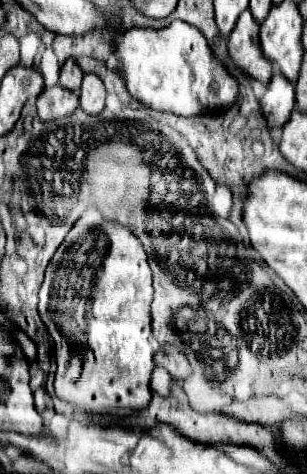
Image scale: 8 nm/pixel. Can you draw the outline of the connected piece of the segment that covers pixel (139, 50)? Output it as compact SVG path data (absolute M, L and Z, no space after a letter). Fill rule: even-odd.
M173 21L165 29L133 27L127 31L119 31L113 37L113 55L117 57L117 71L123 79L129 95L151 109L169 111L169 113L175 113L181 117L193 117L193 115L201 115L205 111L213 111L213 109L231 105L237 97L237 81L225 71L221 61L215 59L215 55L211 53L209 45L207 45L207 39L201 35L201 31L183 21Z

